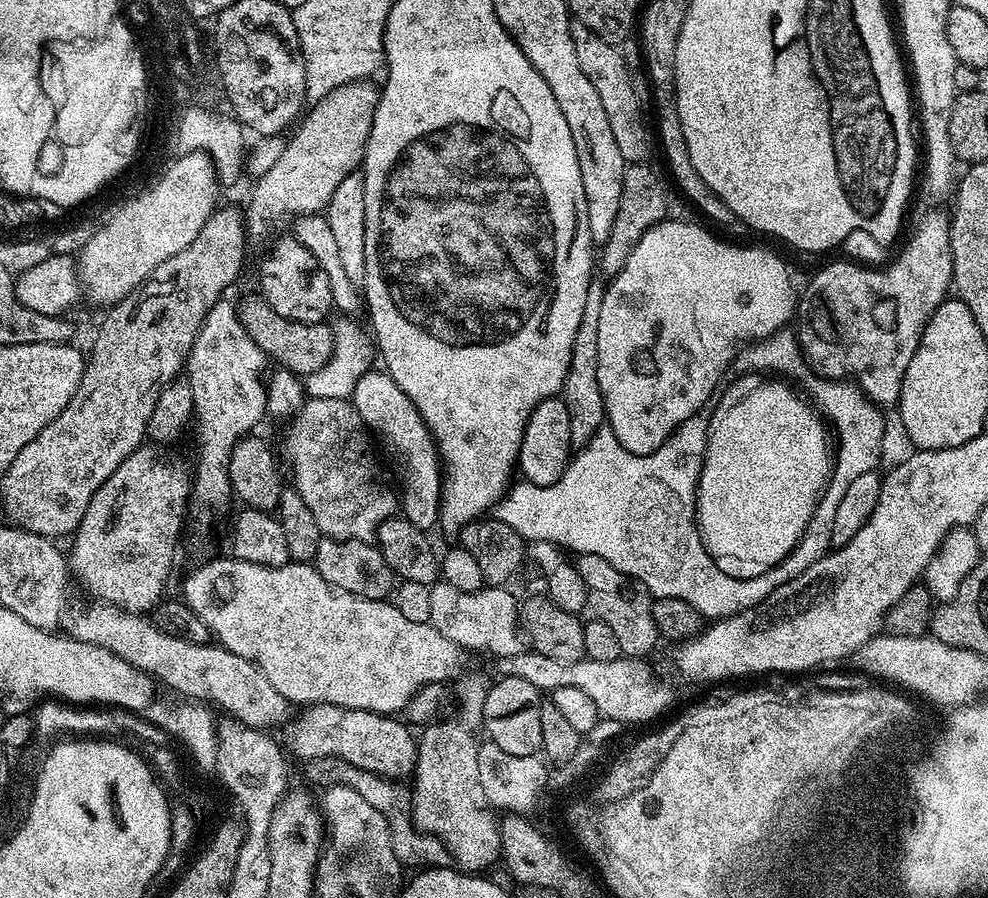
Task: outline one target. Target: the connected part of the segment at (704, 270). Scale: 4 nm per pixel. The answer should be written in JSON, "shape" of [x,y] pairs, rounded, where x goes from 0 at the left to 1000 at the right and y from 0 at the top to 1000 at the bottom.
{"shape":[[[673,243],[658,255],[642,274],[638,287],[623,307],[618,308],[617,315],[611,322],[609,351],[605,353],[605,430],[611,440],[611,462],[614,476],[630,492],[634,501],[647,508],[657,508],[665,503],[679,488],[680,482],[694,470],[702,460],[714,453],[717,444],[722,444],[721,435],[725,427],[738,413],[742,399],[750,388],[758,381],[775,379],[783,371],[790,369],[794,361],[806,347],[806,321],[802,317],[802,307],[798,298],[781,281],[773,276],[748,276],[745,272],[736,272],[725,263],[720,263],[709,249],[699,249],[696,245],[680,245]]]}

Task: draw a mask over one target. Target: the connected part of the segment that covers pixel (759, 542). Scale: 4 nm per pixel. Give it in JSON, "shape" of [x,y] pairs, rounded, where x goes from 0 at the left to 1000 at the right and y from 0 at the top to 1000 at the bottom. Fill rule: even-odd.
{"shape":[[[753,416],[738,430],[729,447],[724,447],[725,455],[720,455],[717,474],[717,499],[713,503],[713,521],[709,524],[709,542],[704,555],[704,577],[709,586],[709,598],[717,619],[737,643],[754,646],[766,643],[767,639],[778,637],[789,625],[798,620],[802,609],[810,601],[811,595],[818,589],[822,570],[826,566],[826,558],[838,537],[840,529],[840,499],[838,503],[838,486],[834,482],[835,469],[831,460],[821,449],[817,450],[802,432],[797,432],[789,423],[768,423],[768,418]]]}

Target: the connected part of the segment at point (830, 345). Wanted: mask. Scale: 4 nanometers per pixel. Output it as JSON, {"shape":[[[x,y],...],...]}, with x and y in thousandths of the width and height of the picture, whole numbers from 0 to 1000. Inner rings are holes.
{"shape":[[[943,236],[940,241],[935,241],[931,245],[931,251],[927,254],[927,259],[919,267],[919,273],[911,281],[911,286],[904,294],[899,294],[896,298],[873,298],[870,294],[861,294],[858,290],[846,290],[843,294],[838,294],[822,313],[818,316],[818,353],[810,361],[810,374],[808,370],[808,388],[814,391],[814,396],[818,400],[818,405],[827,414],[834,419],[835,424],[850,425],[855,421],[861,421],[868,429],[871,437],[888,452],[895,450],[906,451],[911,444],[911,431],[915,424],[917,412],[921,408],[921,399],[925,399],[925,390],[931,384],[931,374],[935,370],[935,364],[939,362],[939,355],[947,349],[950,339],[954,339],[965,320],[964,310],[964,275],[962,274],[962,245],[959,239],[951,236]]]}

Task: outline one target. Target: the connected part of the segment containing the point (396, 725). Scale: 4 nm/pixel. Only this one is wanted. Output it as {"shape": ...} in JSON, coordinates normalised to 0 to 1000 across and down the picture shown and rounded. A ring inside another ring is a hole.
{"shape":[[[313,784],[305,793],[308,794],[293,802],[286,812],[286,827],[290,836],[295,841],[297,837],[306,849],[343,844],[356,854],[374,859],[396,871],[404,871],[412,864],[414,867],[420,861],[423,824],[408,801],[388,793],[344,788],[340,784]]]}

